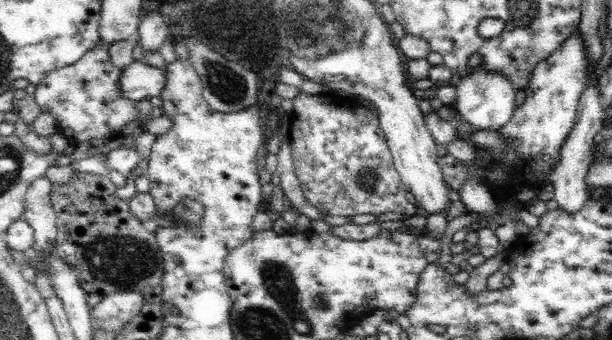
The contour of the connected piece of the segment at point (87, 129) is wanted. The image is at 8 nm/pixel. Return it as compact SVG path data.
M100 41L80 60L46 74L38 87L30 89L37 106L56 120L59 130L66 133L70 144L101 139L113 131L122 130L129 122L138 120L142 125L145 120L137 112L137 103L121 96L118 84L121 70L112 63L108 48L108 43Z

